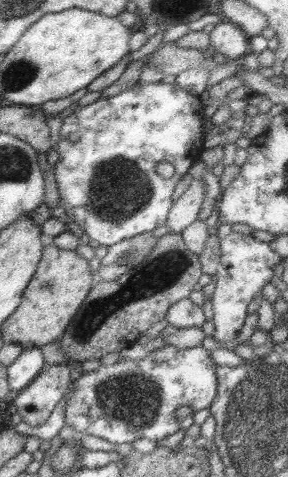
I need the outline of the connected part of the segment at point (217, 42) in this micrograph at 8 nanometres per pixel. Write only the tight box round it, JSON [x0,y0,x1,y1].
[209,20,251,59]

